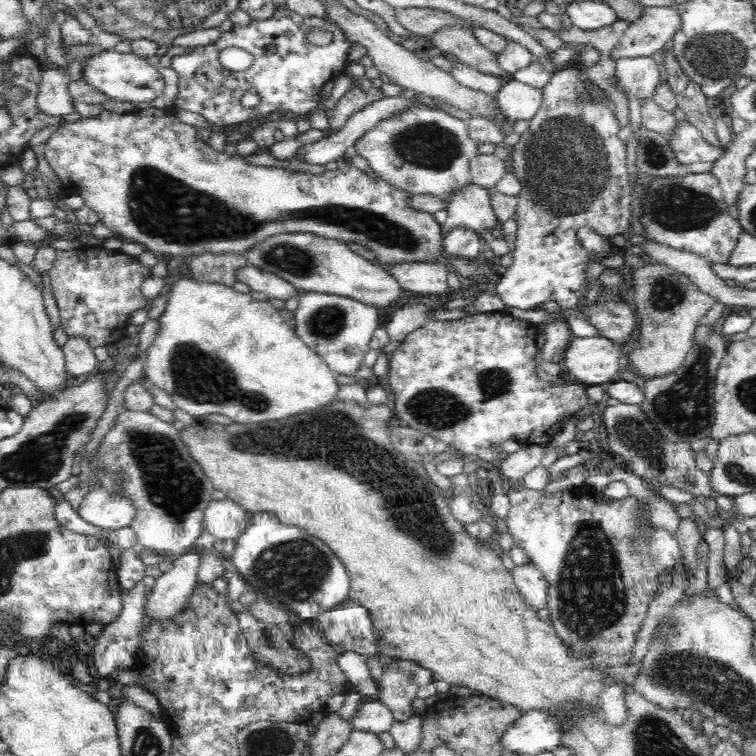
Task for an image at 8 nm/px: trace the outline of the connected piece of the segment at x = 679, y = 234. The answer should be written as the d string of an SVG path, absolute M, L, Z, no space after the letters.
M714 173L654 176L644 182L643 234L672 247L707 258L713 264L728 264L741 224L727 213L718 177Z

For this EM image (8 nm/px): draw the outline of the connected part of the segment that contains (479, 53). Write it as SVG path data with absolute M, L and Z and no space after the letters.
M444 28L434 34L431 41L442 54L462 61L484 75L496 77L500 82L513 80L513 76L500 67L497 54L480 46L472 30Z

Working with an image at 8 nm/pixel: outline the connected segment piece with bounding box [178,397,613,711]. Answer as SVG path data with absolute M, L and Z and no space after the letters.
M336 397L324 408L302 412L302 414L288 416L288 418L274 420L274 422L262 422L262 424L234 422L223 426L206 420L204 416L196 417L190 426L184 425L184 430L180 430L178 436L216 490L224 492L247 512L272 513L276 515L278 522L306 530L308 534L320 538L342 560L350 579L348 599L356 601L368 611L376 637L375 645L380 656L414 661L431 670L434 680L465 686L475 693L492 697L523 711L532 709L560 710L560 706L564 706L564 702L568 702L568 699L580 699L580 701L587 703L587 706L592 706L592 702L596 702L600 698L600 690L613 677L612 674L608 674L606 669L603 672L601 669L595 670L590 667L594 660L592 656L574 658L571 652L568 652L560 644L560 640L554 634L554 629L551 628L549 622L542 620L536 612L528 610L524 606L521 596L514 586L512 575L504 567L500 555L494 549L489 548L489 544L480 544L468 536L465 527L455 519L448 501L442 495L441 489L432 481L424 465L420 464L417 458L407 457L401 452L392 450L393 444L387 430L388 420L391 420L393 416L391 405L368 403L367 406L362 406L362 404L352 404L352 402L339 400Z

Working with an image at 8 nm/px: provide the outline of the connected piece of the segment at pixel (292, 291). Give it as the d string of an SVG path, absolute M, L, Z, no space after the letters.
M248 266L239 271L237 281L248 285L253 292L262 292L262 294L266 294L272 299L282 300L284 303L288 300L299 299L302 294L290 282L257 267Z

